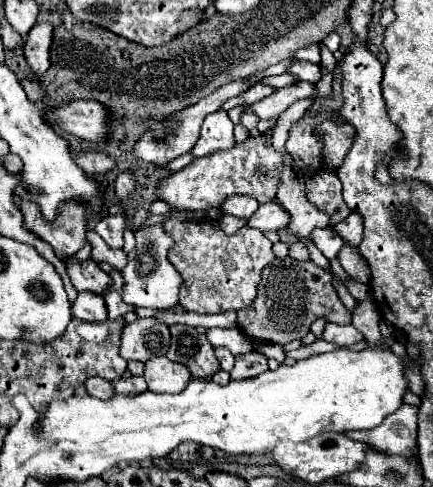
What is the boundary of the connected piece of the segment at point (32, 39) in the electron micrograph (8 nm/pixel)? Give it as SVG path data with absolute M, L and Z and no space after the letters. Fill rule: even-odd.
M41 22L41 24L35 24L25 38L25 46L23 46L25 62L31 68L31 72L37 76L41 76L49 68L51 32L53 32L53 26L49 26L47 22Z

